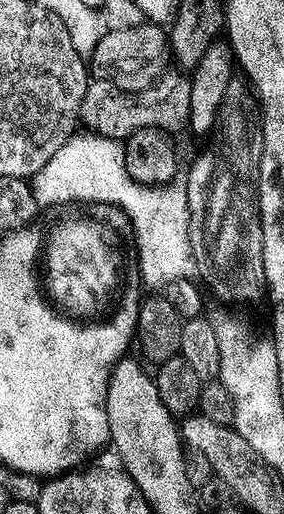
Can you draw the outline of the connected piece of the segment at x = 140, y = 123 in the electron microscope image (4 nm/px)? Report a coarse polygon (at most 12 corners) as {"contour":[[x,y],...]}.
{"contour":[[189,76],[149,89],[91,80],[81,124],[113,139],[141,129],[185,130]]}

